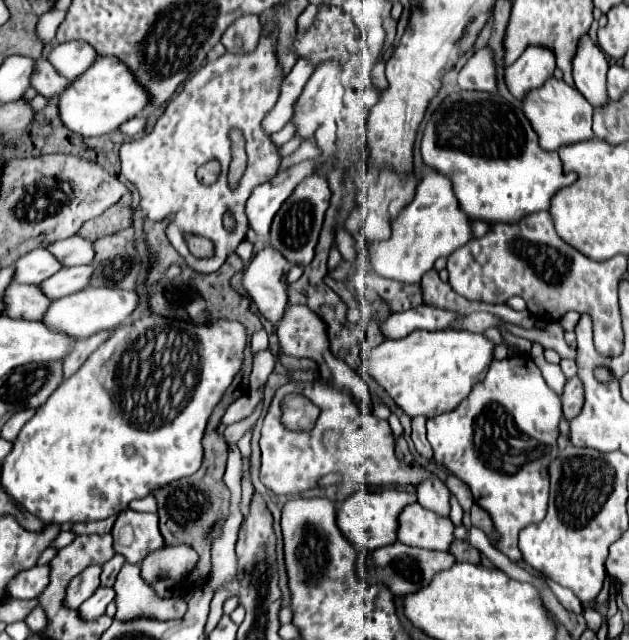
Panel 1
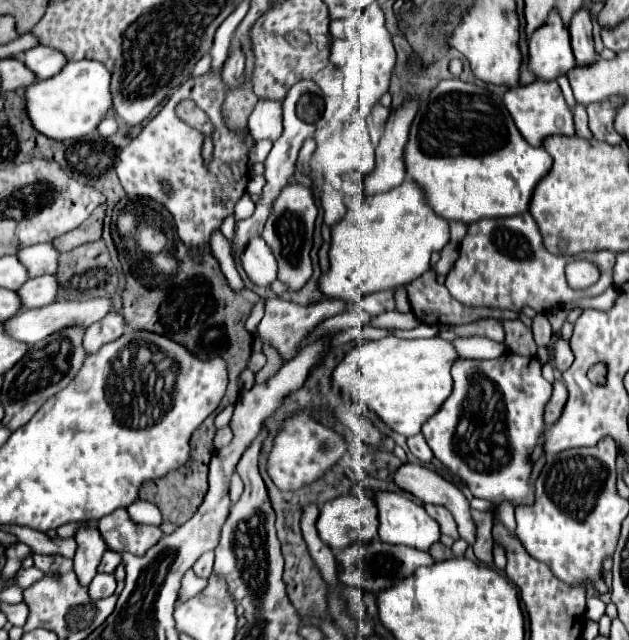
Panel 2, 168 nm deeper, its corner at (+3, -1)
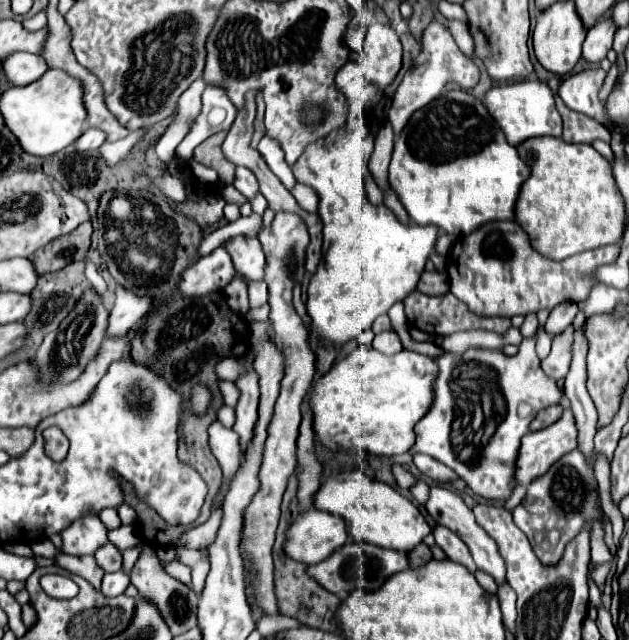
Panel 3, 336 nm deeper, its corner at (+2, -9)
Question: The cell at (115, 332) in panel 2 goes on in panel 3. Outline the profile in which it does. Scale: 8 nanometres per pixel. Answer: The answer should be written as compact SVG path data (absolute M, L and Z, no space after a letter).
M121 285L115 289L115 301L111 307L111 317L109 317L109 335L125 335L125 331L141 319L141 315L151 307L151 299L147 295L137 295Z

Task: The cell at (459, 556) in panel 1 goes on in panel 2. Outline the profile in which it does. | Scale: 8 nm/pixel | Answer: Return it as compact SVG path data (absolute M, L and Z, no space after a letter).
M440 541L432 545L430 555L434 555L434 559L436 559L436 561L444 561L444 559L452 559L452 557L454 557L452 549L450 549L450 547L446 547L446 545L442 545Z

